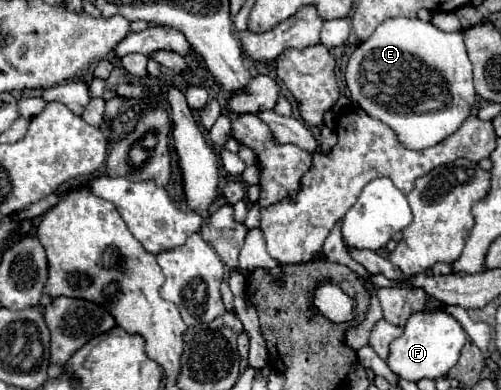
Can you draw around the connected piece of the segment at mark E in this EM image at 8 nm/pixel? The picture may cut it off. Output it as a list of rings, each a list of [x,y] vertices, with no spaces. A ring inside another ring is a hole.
[[[395,17],[383,21],[375,33],[363,41],[349,57],[345,83],[351,99],[373,119],[389,125],[403,147],[425,149],[441,143],[453,135],[461,123],[469,117],[469,111],[477,99],[473,89],[471,61],[465,51],[463,33],[445,33],[431,25],[429,21]]]

